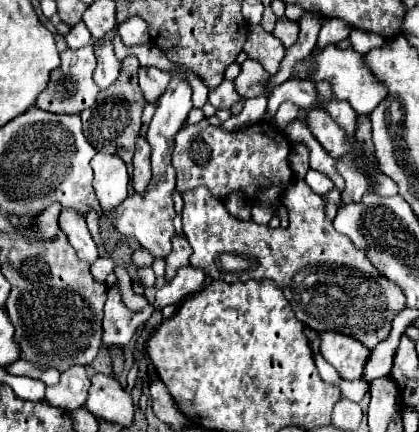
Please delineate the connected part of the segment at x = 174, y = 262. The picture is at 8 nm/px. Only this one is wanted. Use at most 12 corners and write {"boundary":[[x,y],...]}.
{"boundary":[[179,233],[173,235],[167,257],[167,279],[179,267],[189,265],[187,239]]}

